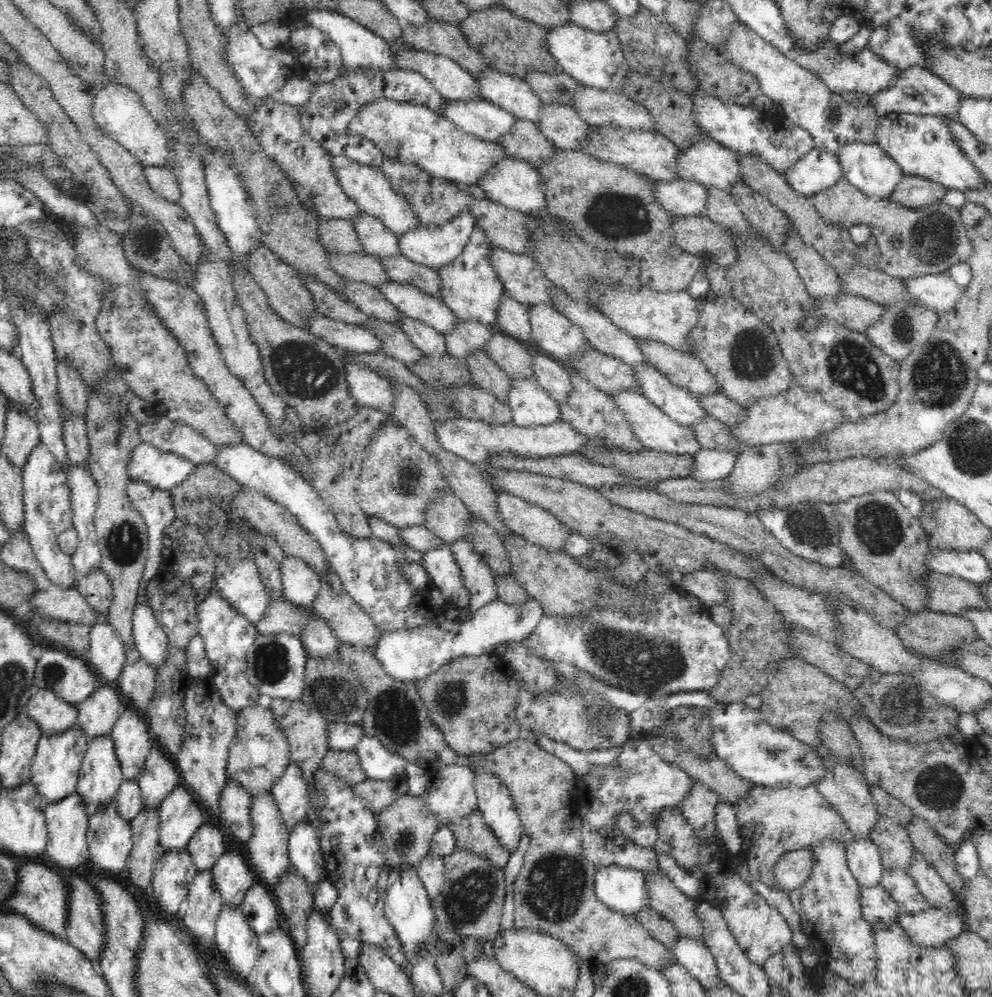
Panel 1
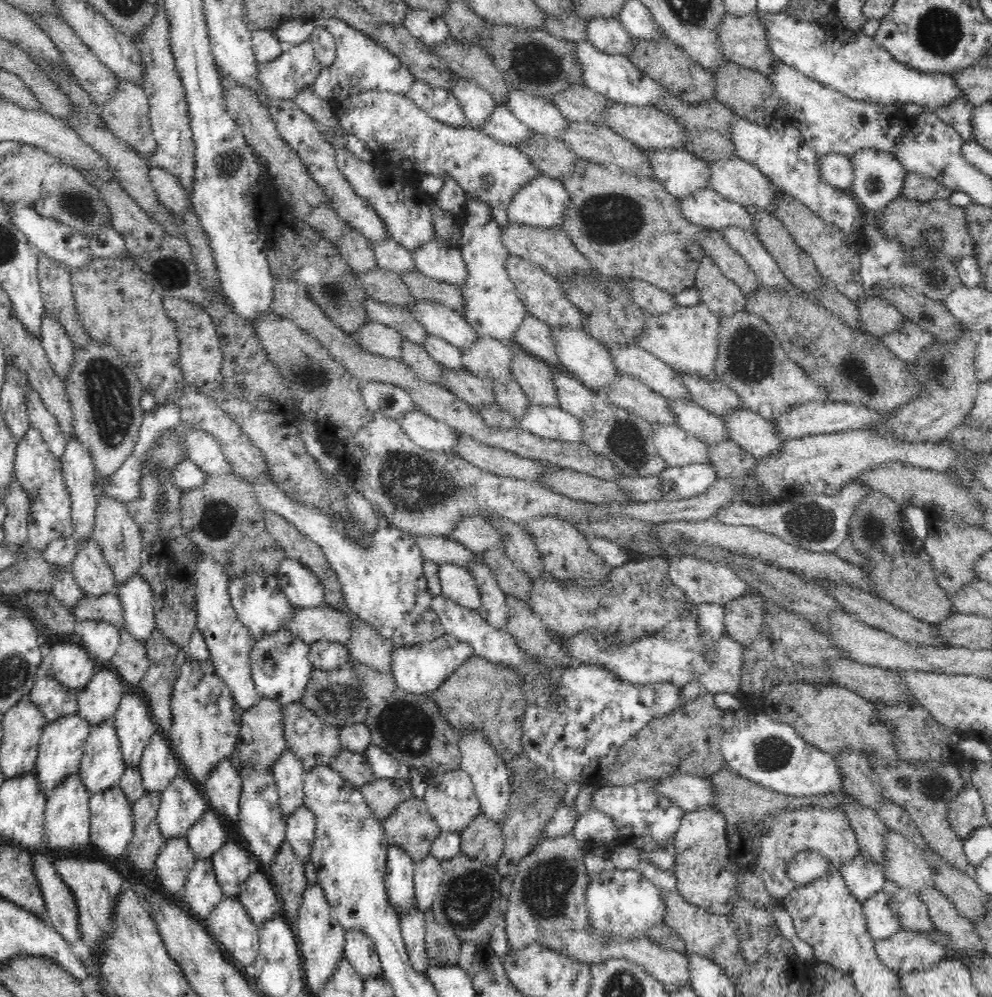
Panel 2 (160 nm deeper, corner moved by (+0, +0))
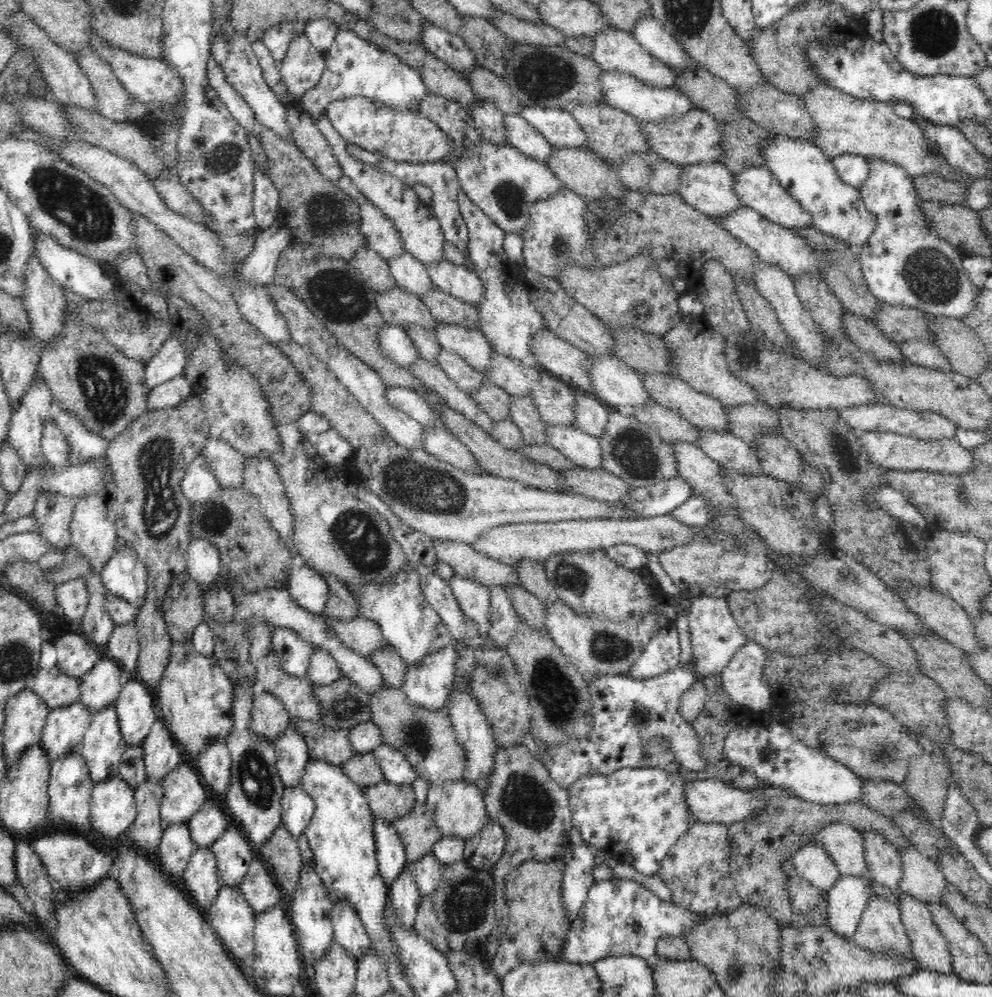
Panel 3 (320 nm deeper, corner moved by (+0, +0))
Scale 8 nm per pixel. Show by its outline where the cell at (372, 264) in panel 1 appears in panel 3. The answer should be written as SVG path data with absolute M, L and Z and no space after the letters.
M398 286L386 292L376 292L376 302L386 325L404 327L404 324L415 324L426 330L436 327L437 321L422 299Z

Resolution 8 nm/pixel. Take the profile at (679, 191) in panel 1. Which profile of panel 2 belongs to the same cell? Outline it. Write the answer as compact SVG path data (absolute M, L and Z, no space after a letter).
M710 187L680 200L679 206L693 225L718 231L726 226L739 226L756 233L753 215L747 208L723 198Z

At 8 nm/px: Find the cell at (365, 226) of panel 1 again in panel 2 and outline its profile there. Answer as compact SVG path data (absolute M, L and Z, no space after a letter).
M392 238L374 244L374 255L380 269L397 273L400 277L415 270L412 253Z

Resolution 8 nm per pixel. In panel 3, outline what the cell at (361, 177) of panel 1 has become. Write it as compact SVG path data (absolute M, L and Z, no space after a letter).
M325 113L320 114L315 123L318 130L322 132L322 135L330 143L333 154L340 162L344 175L351 179L358 191L362 192L370 203L382 210L382 213L386 214L386 217L390 218L392 223L396 225L407 252L422 262L424 267L430 267L433 263L443 262L445 236L442 232L440 221L438 221L435 213L432 211L433 203L424 204L411 186L402 183L398 178L382 170L377 170L370 164L352 157L348 153L348 149L346 149L346 142L340 137L339 132L334 129Z

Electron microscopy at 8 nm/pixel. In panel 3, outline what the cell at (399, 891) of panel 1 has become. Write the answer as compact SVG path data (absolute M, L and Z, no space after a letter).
M375 817L373 829L379 873L387 887L391 887L405 862L408 861L406 847L391 823Z

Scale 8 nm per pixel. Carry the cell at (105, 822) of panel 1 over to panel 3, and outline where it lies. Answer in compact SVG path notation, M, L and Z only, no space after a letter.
M118 774L93 785L87 831L98 831L106 839L117 839L137 815L135 789Z

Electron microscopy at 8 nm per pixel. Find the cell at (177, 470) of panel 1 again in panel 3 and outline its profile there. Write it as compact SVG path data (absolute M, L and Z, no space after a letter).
M202 452L188 466L181 480L181 489L192 505L208 502L221 490L220 483Z

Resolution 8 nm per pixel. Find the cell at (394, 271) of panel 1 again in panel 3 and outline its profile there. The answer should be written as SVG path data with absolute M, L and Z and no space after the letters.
M433 287L428 294L422 294L420 298L424 305L428 307L437 324L453 322L453 324L459 324L460 326L480 327L477 307L451 294L446 294Z

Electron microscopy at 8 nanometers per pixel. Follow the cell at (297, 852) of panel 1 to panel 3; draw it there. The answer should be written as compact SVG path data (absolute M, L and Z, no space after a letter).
M301 785L285 786L281 800L282 822L286 829L298 839L307 829L315 811L312 797L304 791Z

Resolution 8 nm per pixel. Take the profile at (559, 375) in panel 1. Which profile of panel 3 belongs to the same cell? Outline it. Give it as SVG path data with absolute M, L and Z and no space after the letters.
M575 390L575 420L574 425L586 434L597 439L606 430L610 419L611 409L602 403L595 394Z

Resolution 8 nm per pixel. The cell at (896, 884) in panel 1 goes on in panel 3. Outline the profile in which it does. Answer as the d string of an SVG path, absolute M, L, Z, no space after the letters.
M900 892L901 919L912 945L917 968L952 974L953 964L948 941L934 922L925 901Z

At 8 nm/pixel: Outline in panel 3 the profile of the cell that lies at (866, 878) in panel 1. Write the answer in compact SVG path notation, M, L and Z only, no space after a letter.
M842 875L835 881L834 887L827 891L827 926L835 932L836 936L843 938L846 942L852 942L864 909L872 898L870 883L871 881L866 875L860 876L860 878Z

